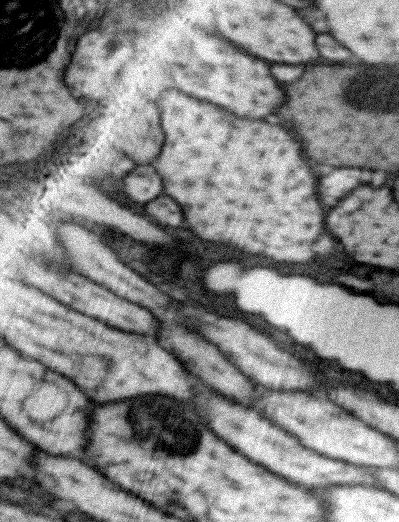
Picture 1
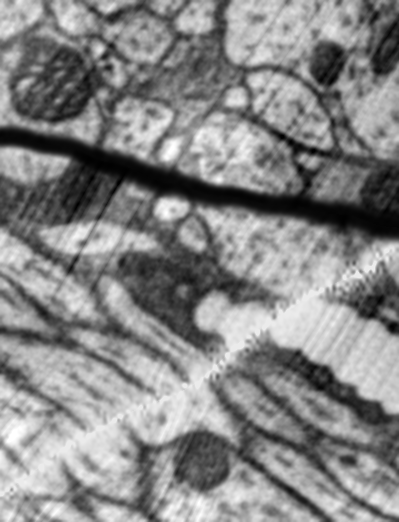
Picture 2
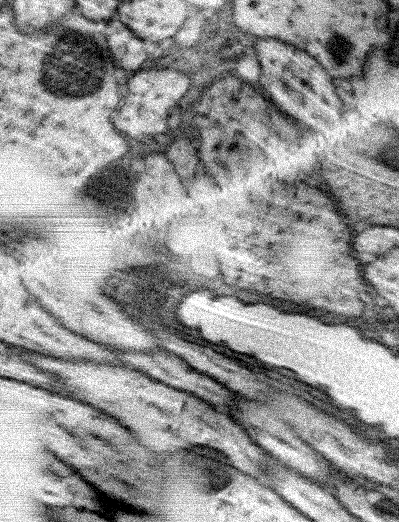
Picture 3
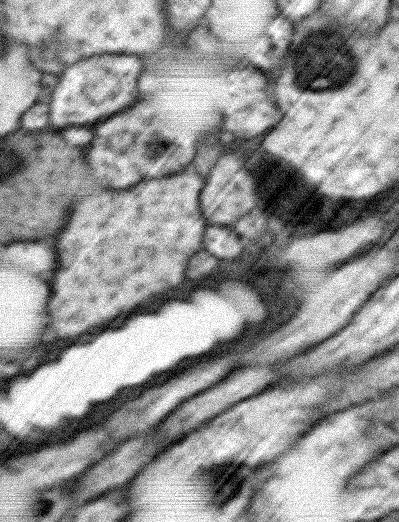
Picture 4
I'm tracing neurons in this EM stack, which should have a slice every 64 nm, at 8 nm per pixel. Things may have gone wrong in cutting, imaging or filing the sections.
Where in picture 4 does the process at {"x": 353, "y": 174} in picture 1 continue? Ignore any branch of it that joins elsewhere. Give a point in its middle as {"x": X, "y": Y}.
{"x": 34, "y": 258}

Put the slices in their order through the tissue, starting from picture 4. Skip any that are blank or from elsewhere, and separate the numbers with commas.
4, 3, 2, 1

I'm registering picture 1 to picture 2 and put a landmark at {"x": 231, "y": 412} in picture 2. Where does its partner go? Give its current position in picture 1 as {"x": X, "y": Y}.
{"x": 202, "y": 383}

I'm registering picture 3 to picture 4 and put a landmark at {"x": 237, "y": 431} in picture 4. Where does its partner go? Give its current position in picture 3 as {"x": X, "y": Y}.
{"x": 186, "y": 420}

